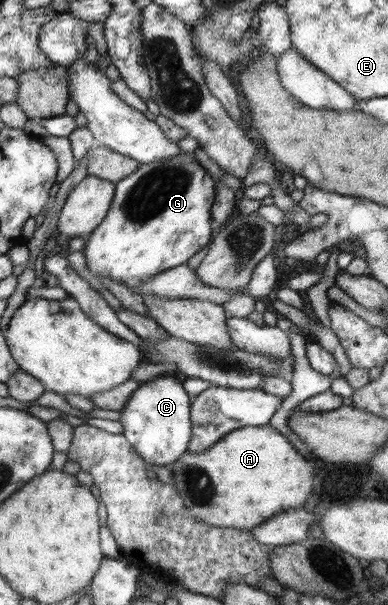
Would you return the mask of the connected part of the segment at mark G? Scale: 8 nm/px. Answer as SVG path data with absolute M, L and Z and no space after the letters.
M183 152L152 163L139 164L138 169L115 184L115 195L102 223L86 238L83 248L86 265L93 275L105 275L118 283L128 279L145 280L184 265L195 253L211 242L214 234L212 205L216 197L215 180L194 158Z

